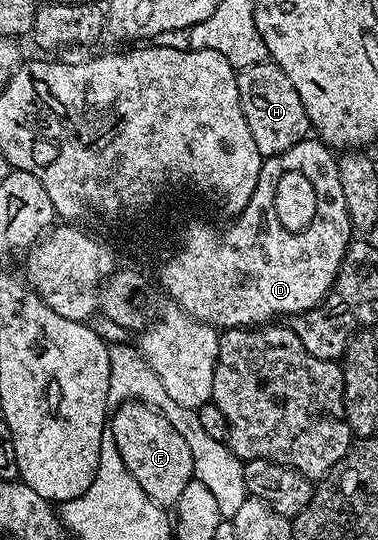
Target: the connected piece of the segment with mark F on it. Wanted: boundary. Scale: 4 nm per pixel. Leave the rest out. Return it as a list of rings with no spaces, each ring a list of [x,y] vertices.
[[[127,401],[117,404],[115,413],[108,423],[109,434],[118,447],[119,455],[128,473],[139,483],[152,502],[170,509],[191,479],[195,478],[190,443],[176,430],[159,411],[141,401]]]

